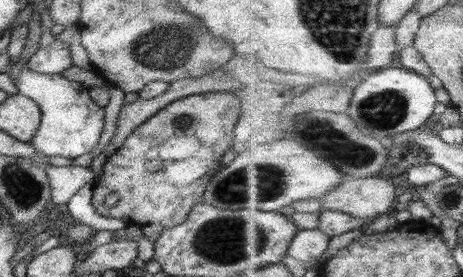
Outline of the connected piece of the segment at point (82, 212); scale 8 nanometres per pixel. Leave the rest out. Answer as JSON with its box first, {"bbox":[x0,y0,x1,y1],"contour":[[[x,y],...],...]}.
{"bbox":[66,183,128,231],"contour":[[[87,183],[71,196],[66,202],[67,212],[81,225],[93,229],[93,231],[117,231],[125,229],[128,224],[123,220],[115,220],[105,216],[99,216],[91,204],[92,190],[95,185]]]}

